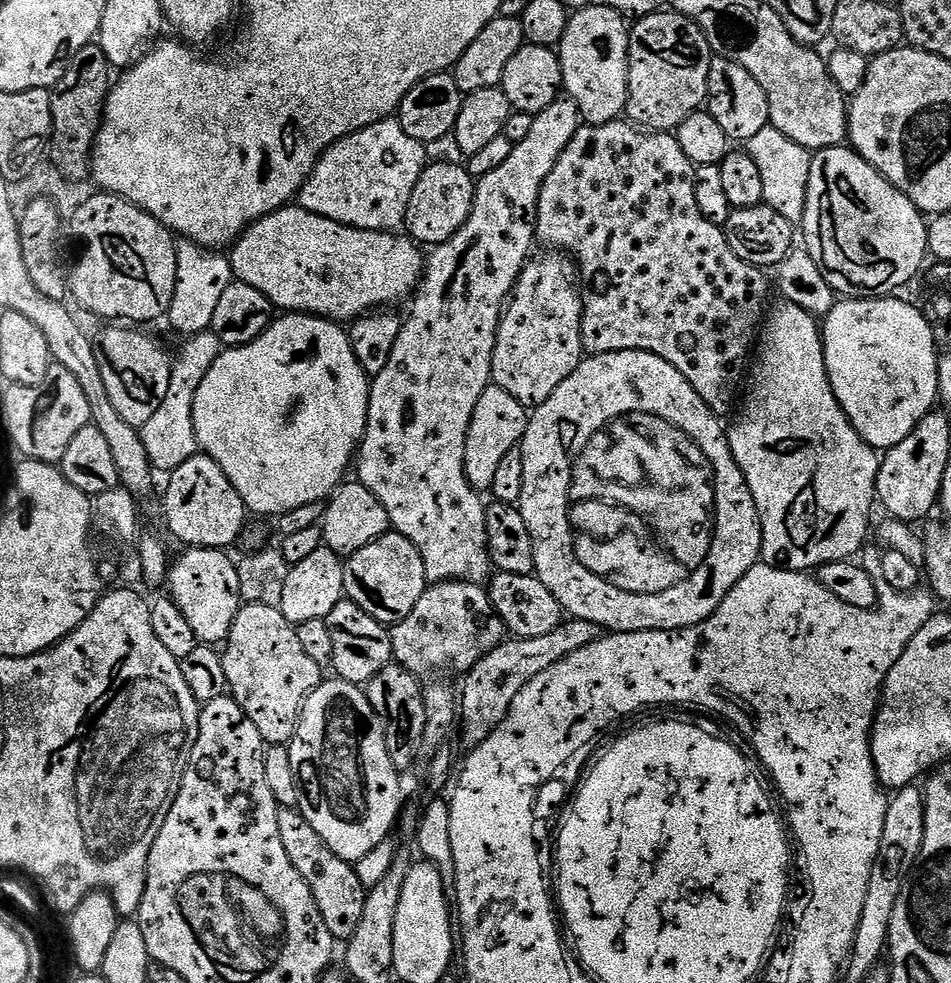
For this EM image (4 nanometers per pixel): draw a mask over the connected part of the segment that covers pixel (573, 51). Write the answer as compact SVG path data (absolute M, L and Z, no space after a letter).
M603 2L577 8L568 17L566 34L558 45L563 91L578 106L584 124L621 119L628 107L628 34L625 17Z

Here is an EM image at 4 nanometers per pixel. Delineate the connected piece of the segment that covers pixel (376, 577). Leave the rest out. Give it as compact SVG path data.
M390 530L382 538L362 546L352 556L344 560L344 594L353 600L366 614L370 614L379 624L391 626L397 624L414 605L429 586L426 566L422 554L402 533Z

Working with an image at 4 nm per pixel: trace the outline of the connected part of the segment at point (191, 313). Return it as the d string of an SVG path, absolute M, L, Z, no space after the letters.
M183 239L177 243L178 278L166 320L182 336L196 335L211 327L219 299L234 282L231 259L220 255L190 240Z

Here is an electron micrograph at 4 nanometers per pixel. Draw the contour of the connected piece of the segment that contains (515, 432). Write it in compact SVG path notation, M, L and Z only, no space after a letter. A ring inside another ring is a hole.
M493 383L482 390L482 398L478 398L478 406L474 406L474 418L470 418L470 430L466 434L466 478L473 488L491 489L502 458L506 458L510 450L519 448L524 439L529 419L529 409L518 402L514 394L506 394L506 390Z

